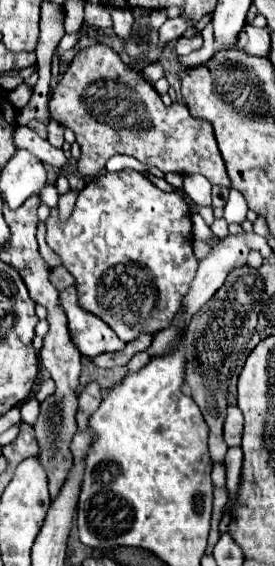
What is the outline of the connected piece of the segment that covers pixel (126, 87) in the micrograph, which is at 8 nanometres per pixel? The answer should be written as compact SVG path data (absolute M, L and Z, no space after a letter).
M95 44L89 48L83 48L71 62L69 70L63 74L63 78L57 82L57 86L51 92L49 100L51 116L63 124L65 128L73 130L77 136L77 144L81 146L81 158L77 160L79 174L95 176L105 168L105 162L115 154L129 154L137 160L145 162L147 166L157 166L163 174L167 172L179 172L179 174L201 174L211 184L229 186L227 170L223 164L223 158L219 154L213 126L207 120L193 118L183 104L171 104L165 106L161 102L161 96L157 90L143 80L139 72L133 72L123 64L119 54L115 54L105 44Z

